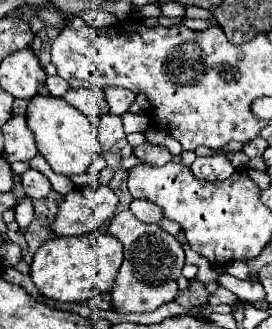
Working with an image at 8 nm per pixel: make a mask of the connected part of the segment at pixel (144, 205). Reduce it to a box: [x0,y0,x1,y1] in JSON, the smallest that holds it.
[130,200,162,224]

